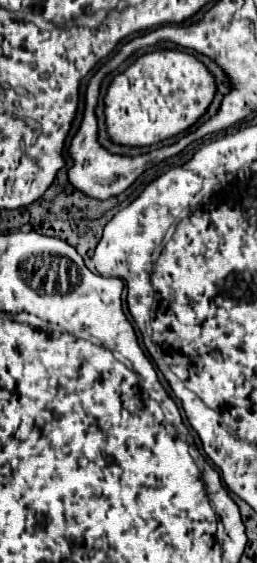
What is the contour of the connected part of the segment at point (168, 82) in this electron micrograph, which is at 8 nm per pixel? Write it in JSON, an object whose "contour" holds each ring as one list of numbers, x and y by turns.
{"contour":[[175,48,147,52,107,86,103,102,109,140,119,146,145,148,179,136,207,112,215,94,215,76,197,56]]}

